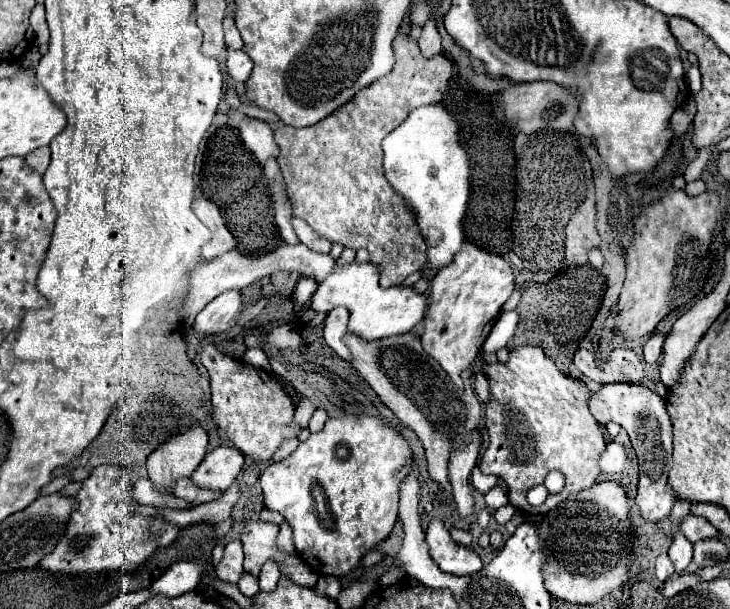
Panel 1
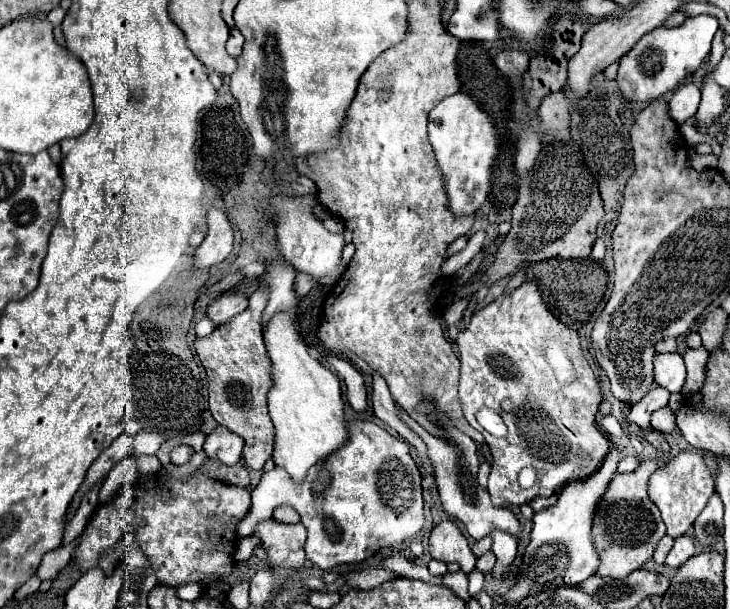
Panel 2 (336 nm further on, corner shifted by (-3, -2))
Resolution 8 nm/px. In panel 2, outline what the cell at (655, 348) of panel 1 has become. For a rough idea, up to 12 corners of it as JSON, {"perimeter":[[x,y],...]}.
{"perimeter":[[680,353],[654,357],[654,381],[680,393],[686,367]]}

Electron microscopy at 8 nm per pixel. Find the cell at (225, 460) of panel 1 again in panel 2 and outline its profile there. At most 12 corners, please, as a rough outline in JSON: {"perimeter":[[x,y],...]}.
{"perimeter":[[216,427],[204,443],[206,455],[236,465],[244,441]]}

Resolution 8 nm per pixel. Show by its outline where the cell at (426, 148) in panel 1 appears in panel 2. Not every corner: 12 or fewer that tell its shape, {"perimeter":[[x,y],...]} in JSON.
{"perimeter":[[468,95],[428,115],[450,211],[488,197],[498,135]]}

